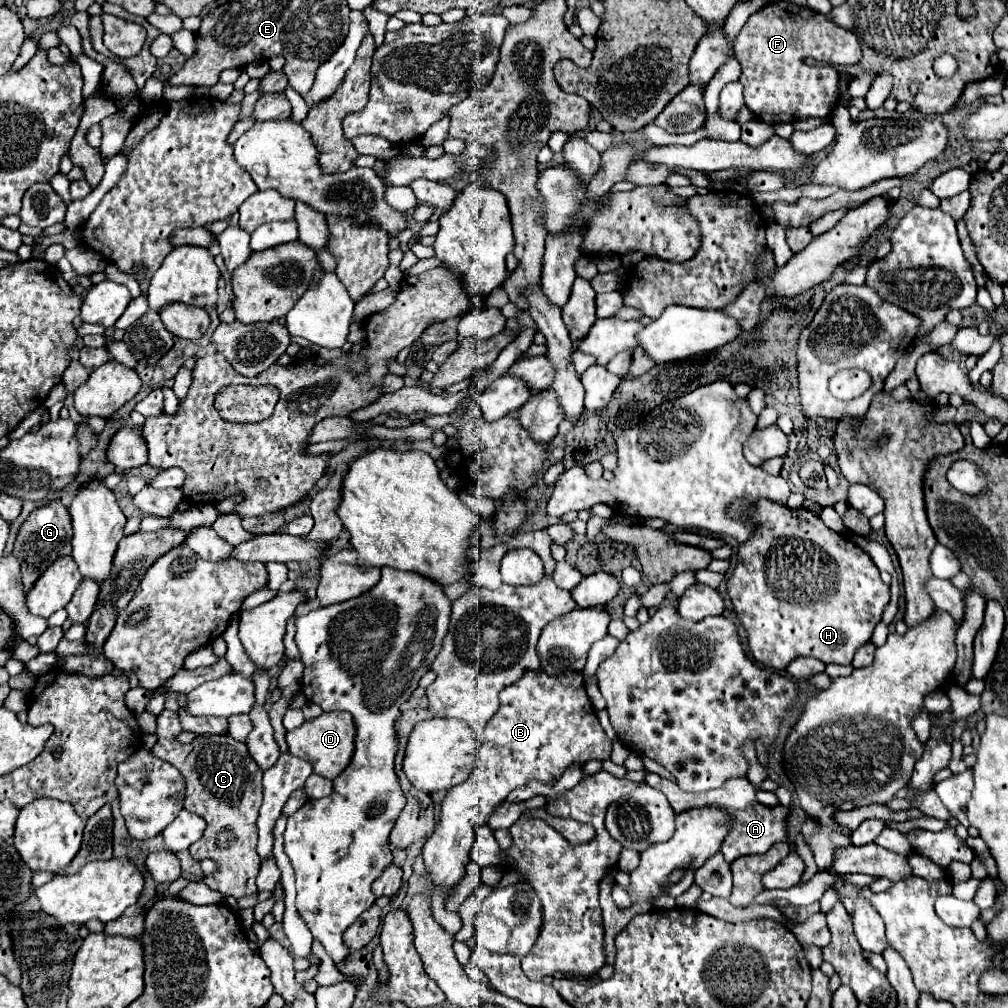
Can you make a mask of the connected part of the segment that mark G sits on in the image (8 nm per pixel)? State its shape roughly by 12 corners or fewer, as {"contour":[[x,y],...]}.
{"contour":[[62,501],[30,513],[14,555],[24,595],[58,557],[72,551]]}

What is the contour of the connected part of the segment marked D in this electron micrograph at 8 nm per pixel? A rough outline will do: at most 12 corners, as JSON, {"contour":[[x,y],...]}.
{"contour":[[322,713],[286,733],[288,751],[336,779],[354,755],[354,721]]}

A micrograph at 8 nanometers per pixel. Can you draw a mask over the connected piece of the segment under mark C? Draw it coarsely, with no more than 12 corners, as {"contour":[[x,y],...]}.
{"contour":[[176,711],[152,753],[186,779],[184,809],[206,819],[190,847],[204,883],[236,899],[260,871],[262,769],[246,743],[190,745]]}

